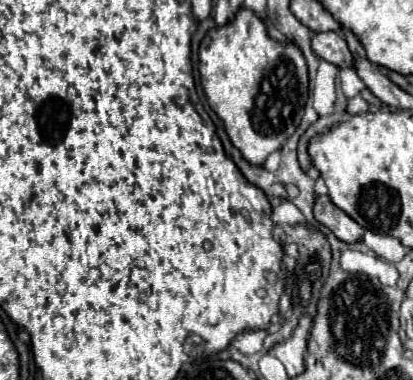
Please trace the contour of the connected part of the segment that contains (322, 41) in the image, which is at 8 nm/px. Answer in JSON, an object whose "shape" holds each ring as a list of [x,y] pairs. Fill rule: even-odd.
{"shape":[[[335,31],[315,33],[311,39],[311,47],[317,57],[337,65],[337,67],[353,67],[353,57],[349,53],[349,47],[345,39]]]}

